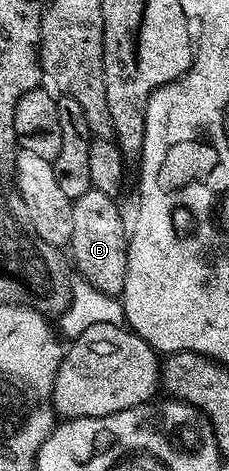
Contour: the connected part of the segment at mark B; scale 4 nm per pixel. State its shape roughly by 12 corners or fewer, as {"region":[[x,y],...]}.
{"region":[[87,190],[71,203],[70,261],[122,295],[129,230],[119,204]]}

